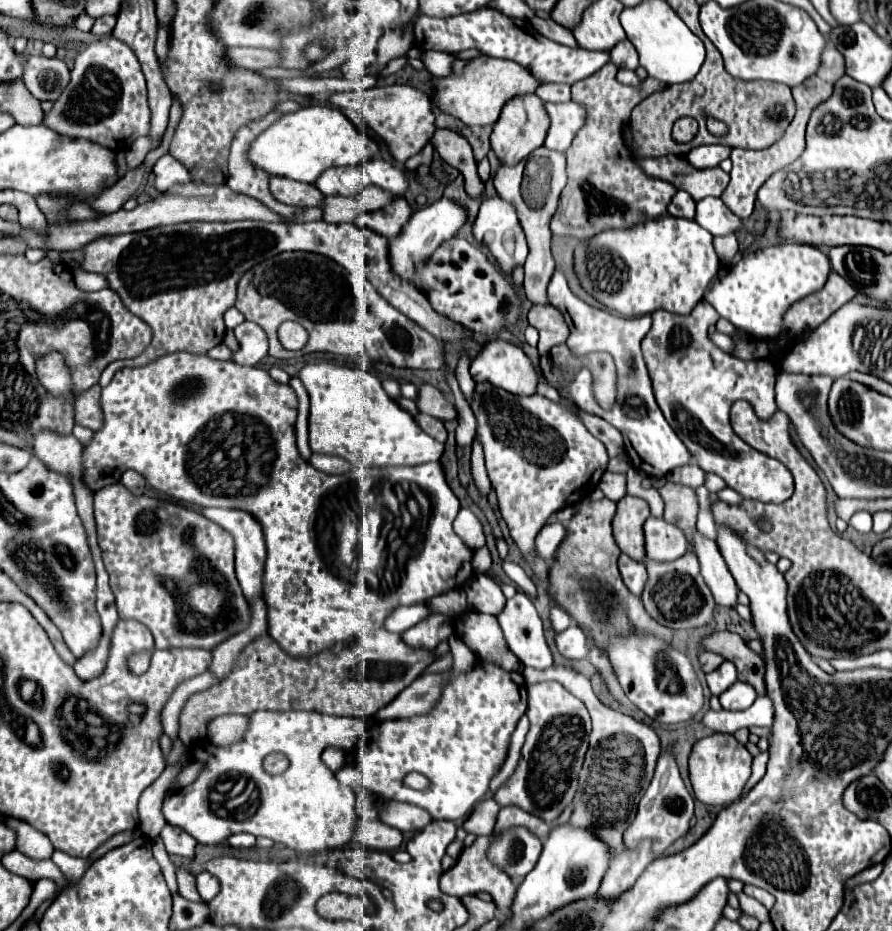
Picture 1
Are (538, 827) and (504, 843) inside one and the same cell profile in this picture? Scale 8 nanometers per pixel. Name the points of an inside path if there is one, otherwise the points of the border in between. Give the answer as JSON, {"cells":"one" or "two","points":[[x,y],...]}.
{"cells":"two","points":[[494,835],[504,830],[510,830],[511,827],[523,826],[543,841]]}

